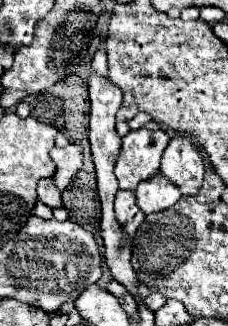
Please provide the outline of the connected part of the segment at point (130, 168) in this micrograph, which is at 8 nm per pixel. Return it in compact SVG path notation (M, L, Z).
M148 122L138 130L130 130L122 138L122 150L114 166L120 188L136 188L142 180L150 178L150 174L156 174L168 142L168 134L156 122Z

